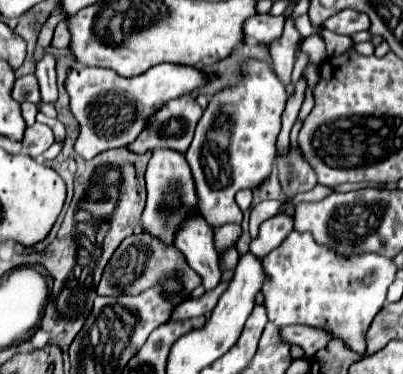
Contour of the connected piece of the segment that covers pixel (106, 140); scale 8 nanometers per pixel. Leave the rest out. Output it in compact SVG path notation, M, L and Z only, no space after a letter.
M157 64L135 78L123 78L109 68L73 66L67 74L65 90L71 98L73 116L81 126L79 138L75 142L75 152L85 160L91 160L105 150L127 146L129 140L135 140L135 136L139 136L151 112L159 110L167 100L193 92L207 80L209 76L201 70L177 64Z

